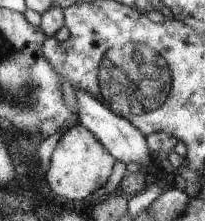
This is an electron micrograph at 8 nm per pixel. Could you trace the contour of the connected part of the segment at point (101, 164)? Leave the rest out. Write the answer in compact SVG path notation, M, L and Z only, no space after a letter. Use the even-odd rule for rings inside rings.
M79 122L61 136L49 160L49 170L44 177L55 194L69 202L81 201L93 192L105 187L113 173L116 158L101 144L101 141Z

